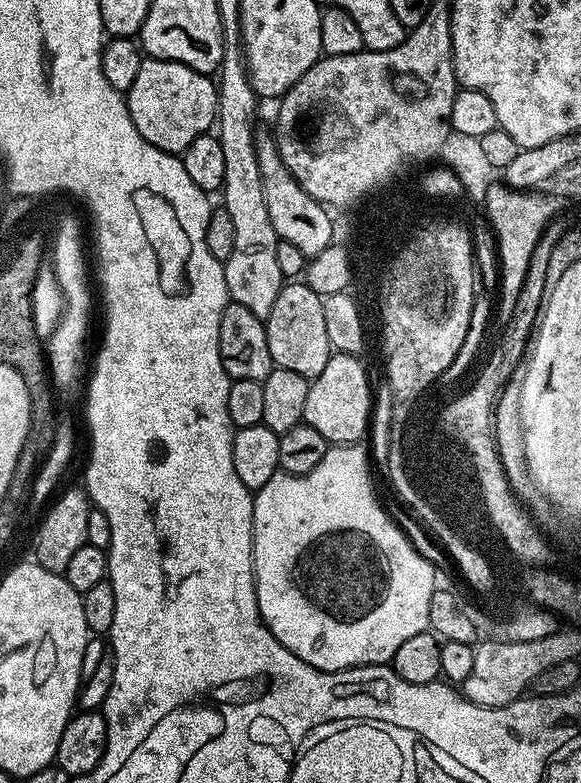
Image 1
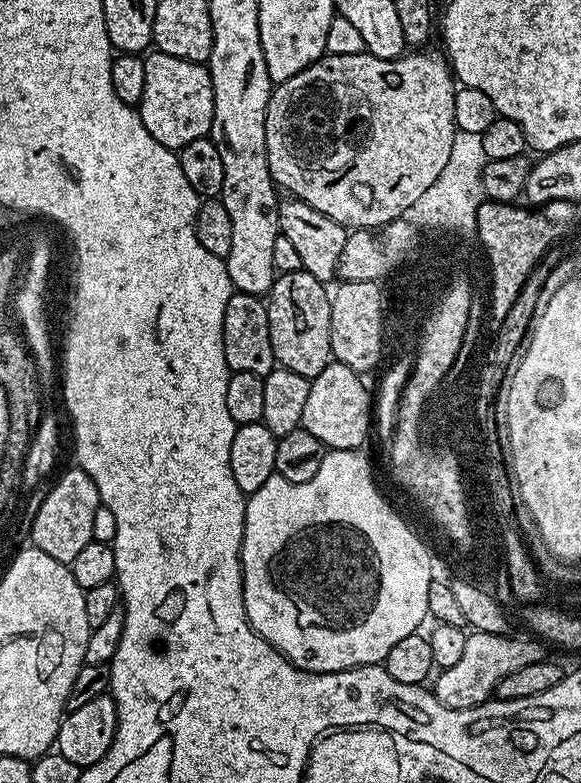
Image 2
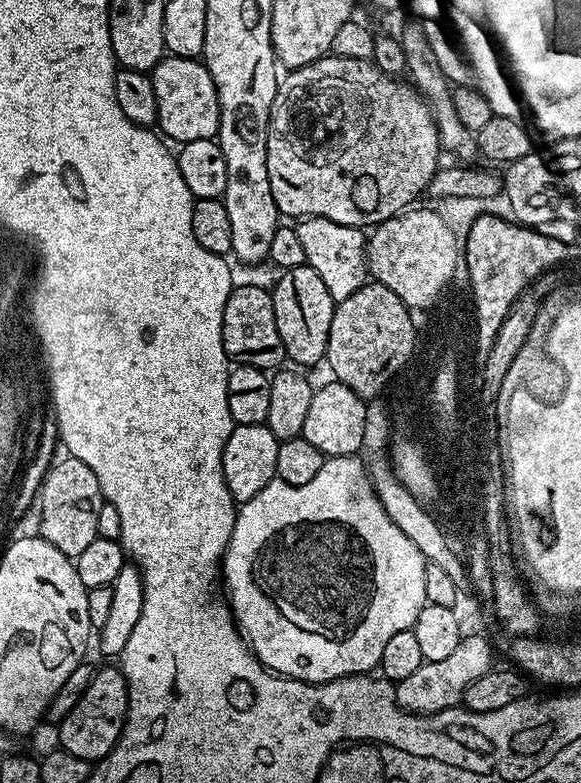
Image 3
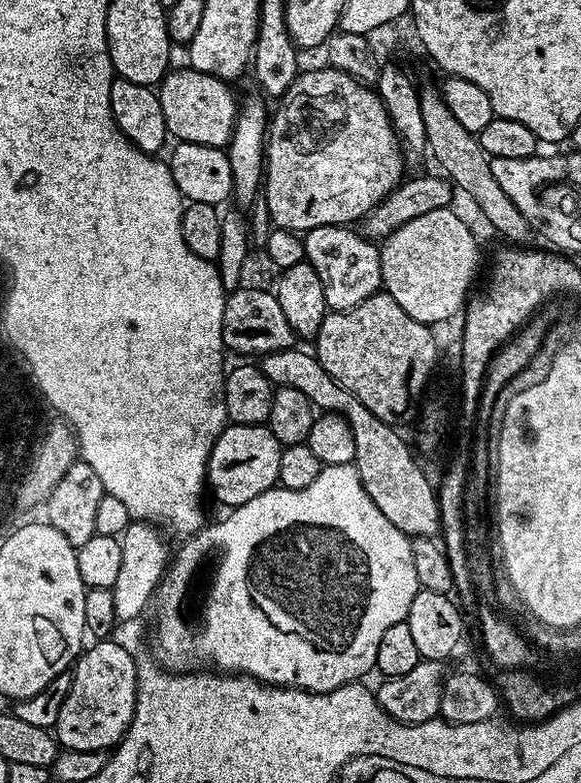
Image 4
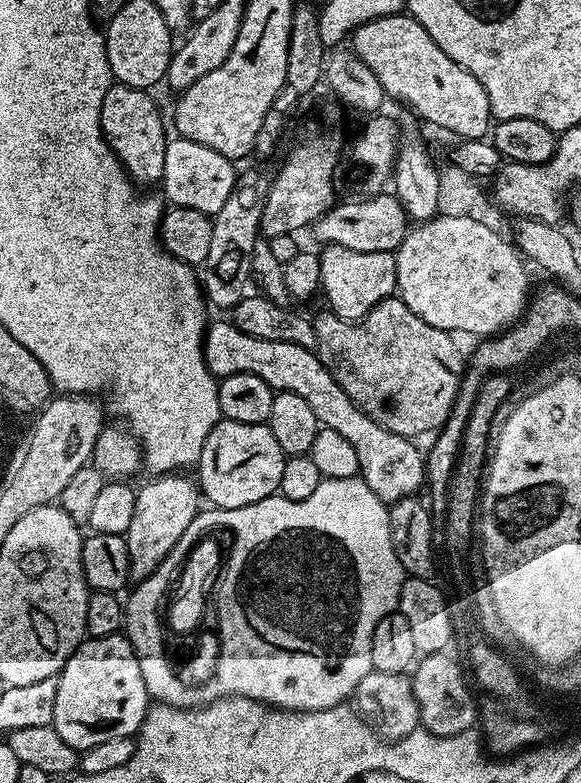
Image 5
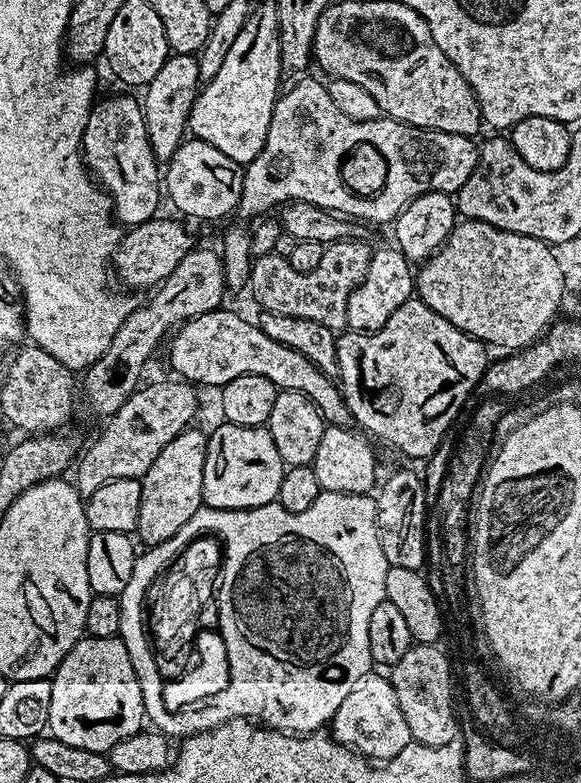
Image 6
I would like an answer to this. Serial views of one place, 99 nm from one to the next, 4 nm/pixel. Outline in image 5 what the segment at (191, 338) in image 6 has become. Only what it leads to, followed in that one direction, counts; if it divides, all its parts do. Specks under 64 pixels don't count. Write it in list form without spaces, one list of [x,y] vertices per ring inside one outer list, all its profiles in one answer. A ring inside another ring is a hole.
[[[220,320],[217,324],[209,323],[204,333],[204,361],[213,376],[223,378],[230,374],[246,374],[253,372],[262,378],[276,392],[293,392],[306,402],[310,402],[310,410],[325,428],[338,430],[350,446],[354,446],[354,454],[358,454],[358,473],[361,480],[378,494],[383,504],[394,505],[402,498],[415,496],[426,484],[426,463],[424,456],[415,448],[413,441],[407,436],[399,436],[374,422],[357,404],[338,386],[338,382],[322,366],[320,357],[311,348],[303,348],[294,342],[274,342],[270,338],[254,338],[242,329],[229,322]]]

